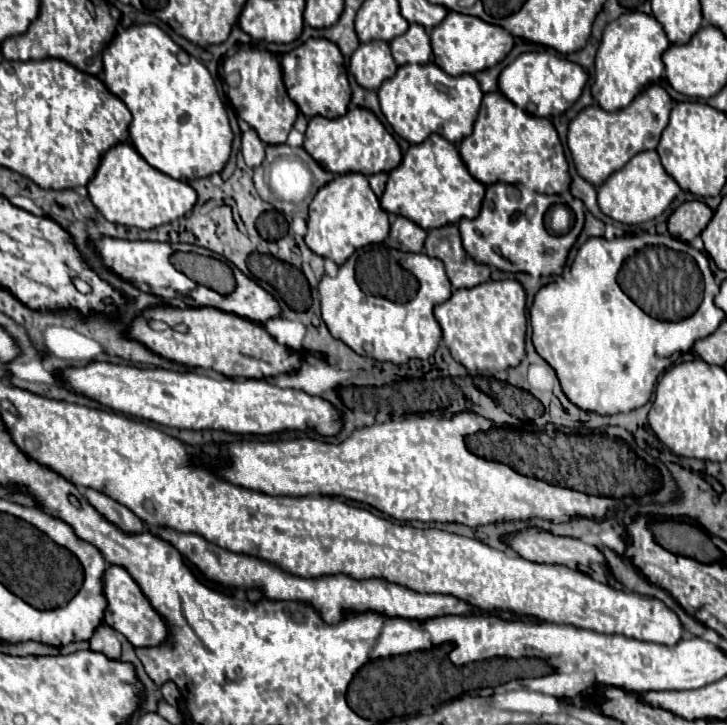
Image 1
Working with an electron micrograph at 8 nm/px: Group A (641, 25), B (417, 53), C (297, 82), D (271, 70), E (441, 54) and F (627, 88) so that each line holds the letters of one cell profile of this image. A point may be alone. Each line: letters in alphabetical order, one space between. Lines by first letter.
A F
B
C
D
E

